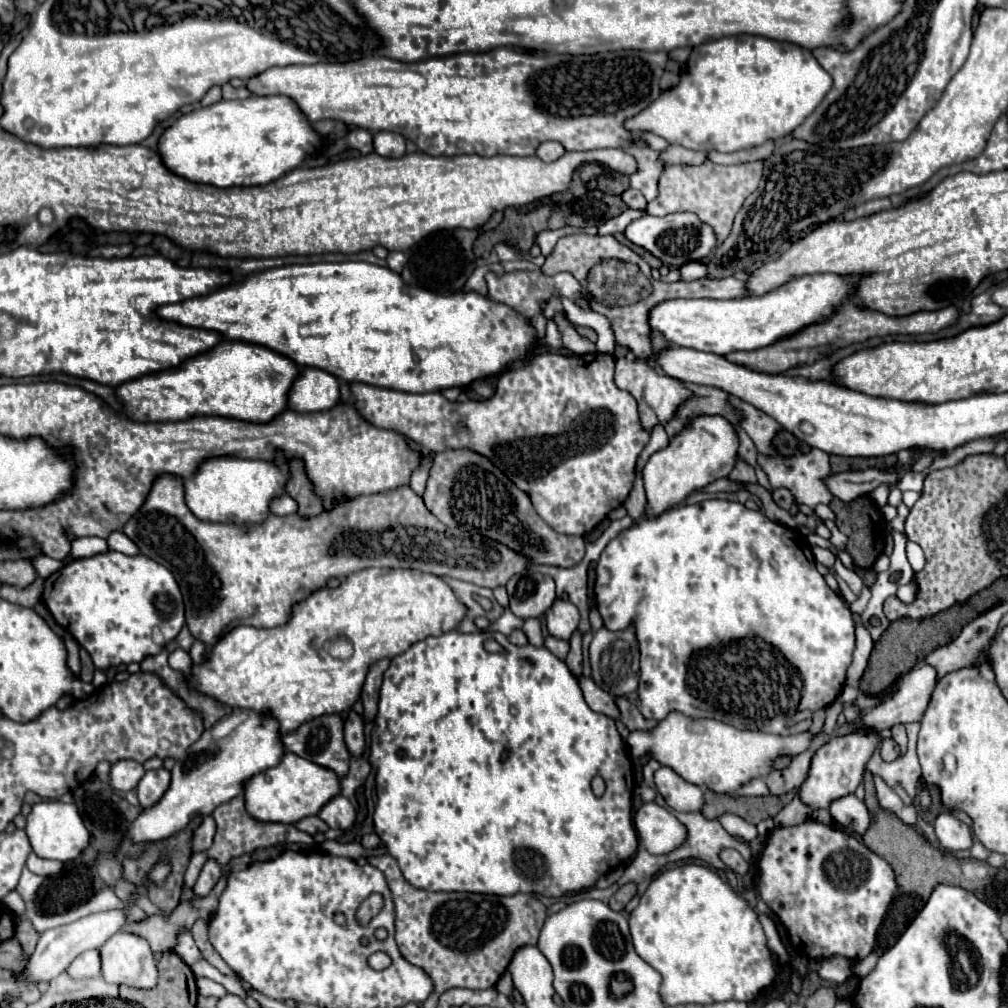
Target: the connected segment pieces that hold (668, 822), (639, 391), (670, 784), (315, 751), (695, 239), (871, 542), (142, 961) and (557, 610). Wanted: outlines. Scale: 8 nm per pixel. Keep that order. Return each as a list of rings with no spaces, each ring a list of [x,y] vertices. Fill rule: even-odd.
[[[649,802],[635,814],[635,828],[641,846],[651,854],[669,854],[679,848],[685,838],[685,826],[663,806]]]
[[[639,358],[633,360],[633,362],[629,362],[629,360],[617,360],[615,384],[619,388],[623,388],[623,390],[629,390],[635,396],[635,400],[639,402],[637,404],[639,406],[639,422],[641,422],[643,430],[647,430],[647,432],[651,432],[657,424],[665,426],[675,416],[677,408],[685,400],[693,398],[693,392],[681,380],[677,380],[673,376],[667,376],[661,370],[653,368],[653,366],[647,366],[645,362],[641,364]]]
[[[661,766],[655,772],[655,786],[665,802],[677,812],[699,812],[703,808],[701,788],[685,782],[667,766]]]
[[[325,714],[325,716],[313,718],[311,722],[301,724],[295,732],[283,736],[283,744],[285,744],[287,750],[295,752],[297,756],[307,758],[311,762],[317,762],[317,764],[321,764],[325,768],[335,770],[341,778],[347,774],[351,756],[349,756],[347,746],[343,742],[343,718],[339,714]]]
[[[689,212],[667,214],[663,218],[643,216],[629,224],[629,228],[625,230],[625,236],[633,244],[637,244],[637,246],[649,250],[653,256],[657,256],[661,262],[665,262],[665,266],[673,266],[673,268],[679,268],[687,262],[701,262],[717,246],[717,234],[713,234],[713,228],[709,224],[701,222],[697,218],[697,214],[689,214]]]
[[[863,494],[863,496],[855,498],[849,504],[845,504],[839,498],[833,498],[829,506],[831,506],[831,510],[837,516],[839,530],[849,536],[849,542],[847,542],[847,548],[845,550],[855,560],[855,566],[857,568],[871,568],[873,562],[883,554],[883,546],[885,546],[885,534],[887,534],[885,528],[887,528],[887,522],[883,518],[883,512],[875,506],[875,502],[871,500],[869,494]]]
[[[119,930],[101,948],[101,974],[107,982],[133,988],[157,986],[157,960],[145,938]]]
[[[555,600],[553,606],[545,612],[545,620],[547,620],[547,630],[551,636],[569,640],[573,630],[579,624],[579,610],[575,604],[567,600]]]

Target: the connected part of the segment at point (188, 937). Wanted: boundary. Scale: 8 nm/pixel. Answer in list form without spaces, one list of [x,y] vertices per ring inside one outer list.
[[[181,931],[177,937],[177,945],[173,949],[188,965],[193,965],[201,958],[201,952],[197,948],[190,931]]]

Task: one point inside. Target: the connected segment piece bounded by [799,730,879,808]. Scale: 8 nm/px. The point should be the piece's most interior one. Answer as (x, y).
(837, 767)

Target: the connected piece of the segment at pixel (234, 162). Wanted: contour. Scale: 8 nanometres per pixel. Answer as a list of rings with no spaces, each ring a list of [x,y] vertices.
[[[251,96],[247,100],[221,100],[207,108],[197,108],[183,114],[159,140],[159,154],[175,174],[191,182],[213,184],[217,188],[229,186],[259,186],[269,184],[289,170],[299,168],[305,160],[321,148],[323,136],[313,130],[307,116],[299,110],[297,102],[289,96]]]

